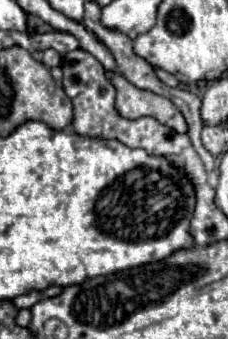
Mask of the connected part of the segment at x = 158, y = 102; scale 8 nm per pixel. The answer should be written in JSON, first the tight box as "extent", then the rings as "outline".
{"extent":[106,72,188,134],"outline":[[[106,72],[106,76],[116,86],[116,92],[118,92],[116,94],[116,108],[124,118],[136,120],[142,116],[154,116],[160,124],[176,130],[178,134],[188,132],[188,124],[186,124],[182,112],[168,98],[158,96],[150,90],[136,88],[122,74]]]}

